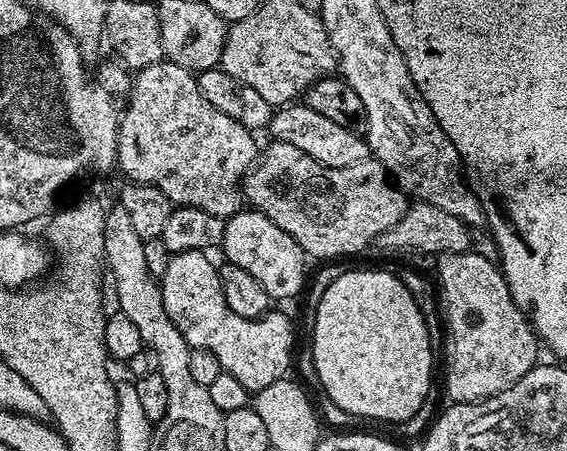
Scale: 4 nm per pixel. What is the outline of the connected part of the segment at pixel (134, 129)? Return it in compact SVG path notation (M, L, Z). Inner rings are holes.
M164 58L158 64L138 69L134 77L119 122L117 168L127 175L128 181L161 190L172 205L206 210L209 214L226 218L240 211L245 204L241 185L257 159L255 140L251 136L254 136L252 129L241 126L241 122L233 122L229 114L221 114L221 110L201 94L196 73Z

